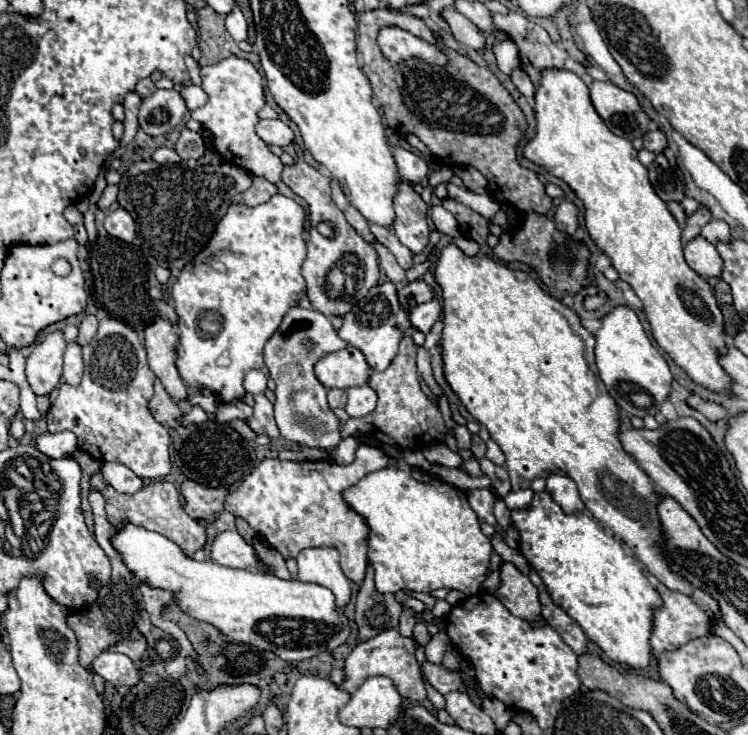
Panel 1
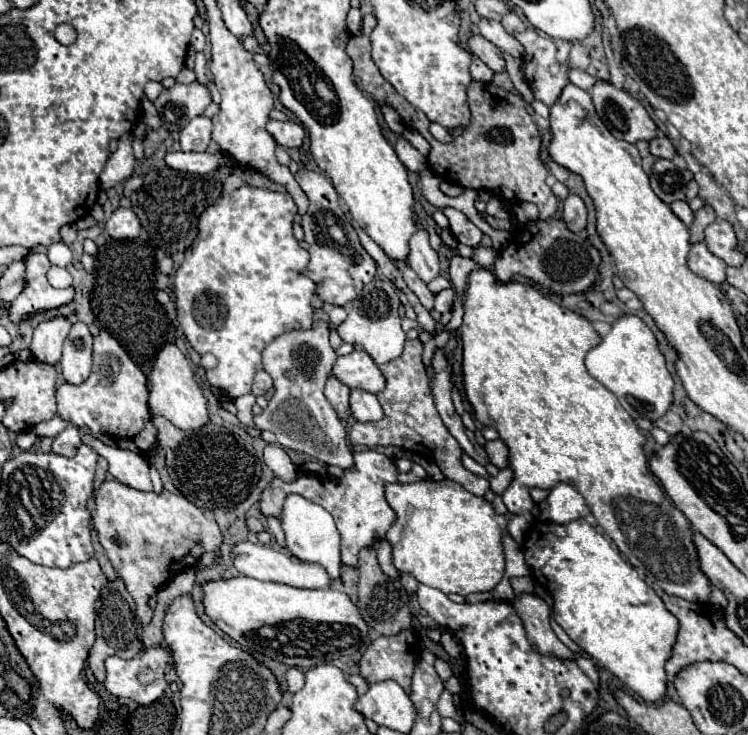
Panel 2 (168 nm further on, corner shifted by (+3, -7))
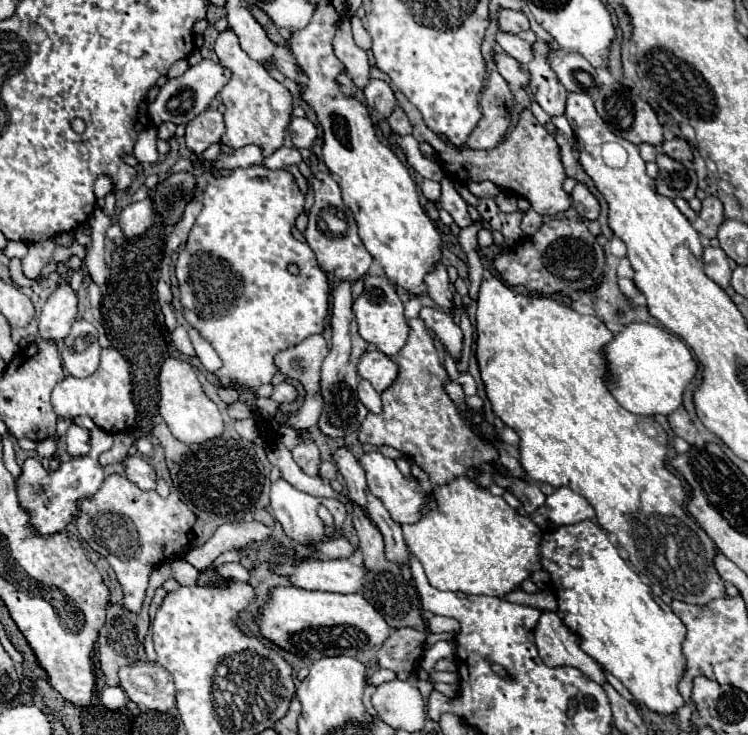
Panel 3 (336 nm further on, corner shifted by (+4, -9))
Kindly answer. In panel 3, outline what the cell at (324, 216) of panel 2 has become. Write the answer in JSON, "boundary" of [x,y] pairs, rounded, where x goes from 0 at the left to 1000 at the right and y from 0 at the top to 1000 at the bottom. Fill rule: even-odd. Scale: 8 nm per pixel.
{"boundary":[[[422,234],[417,239],[417,245],[414,245],[414,250],[417,250],[417,259],[420,259],[420,280],[414,283],[414,297],[412,297],[412,307],[406,313],[406,324],[409,324],[412,335],[420,340],[425,362],[436,373],[444,373],[449,378],[449,384],[476,384],[476,381],[481,381],[484,376],[492,373],[492,365],[495,365],[500,351],[487,337],[487,332],[484,332],[484,327],[481,327],[481,321],[476,316],[473,294],[471,294],[471,305],[465,302],[468,288],[457,275],[455,253],[449,250],[449,245],[436,234]],[[444,297],[457,299],[463,305],[463,310],[457,316],[452,316],[452,318],[444,316],[441,313],[441,299]]]}

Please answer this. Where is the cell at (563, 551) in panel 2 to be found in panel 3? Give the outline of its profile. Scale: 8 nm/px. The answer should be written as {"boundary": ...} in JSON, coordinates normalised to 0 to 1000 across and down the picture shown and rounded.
{"boundary":[[[781,707],[765,716],[746,716],[741,721],[727,721],[722,735],[722,767],[725,776],[735,781],[735,795],[746,814],[743,835],[751,841],[754,852],[773,865],[775,882],[786,893],[791,893],[810,914],[824,920],[856,958],[866,961],[880,971],[904,969],[912,961],[912,947],[906,944],[904,931],[917,906],[912,890],[917,852],[901,833],[885,830],[874,819],[869,800],[829,759],[824,743],[813,735],[810,724],[791,707]]]}

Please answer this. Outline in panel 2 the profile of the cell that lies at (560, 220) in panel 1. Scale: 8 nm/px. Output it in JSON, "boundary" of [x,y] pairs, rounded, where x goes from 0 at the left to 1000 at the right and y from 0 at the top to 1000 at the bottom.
{"boundary":[[[761,264],[753,275],[753,299],[766,316],[777,316],[785,307],[785,283],[771,264]]]}

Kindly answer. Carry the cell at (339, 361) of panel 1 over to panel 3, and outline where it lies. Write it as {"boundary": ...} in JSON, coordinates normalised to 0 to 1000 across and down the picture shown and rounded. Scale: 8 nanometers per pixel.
{"boundary":[[[489,479],[479,490],[479,512],[492,517],[505,536],[511,536],[532,512],[532,498],[511,479]]]}

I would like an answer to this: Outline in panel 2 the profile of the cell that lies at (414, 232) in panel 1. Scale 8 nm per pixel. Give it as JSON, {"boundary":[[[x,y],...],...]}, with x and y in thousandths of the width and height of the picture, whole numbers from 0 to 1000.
{"boundary":[[[560,310],[555,321],[549,321],[549,346],[547,346],[547,362],[560,373],[560,378],[574,386],[579,378],[587,376],[587,348],[574,332],[574,318]]]}

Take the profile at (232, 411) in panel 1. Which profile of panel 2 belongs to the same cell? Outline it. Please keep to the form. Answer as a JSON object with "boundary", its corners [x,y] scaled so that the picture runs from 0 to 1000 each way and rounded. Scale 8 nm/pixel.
{"boundary":[[[328,536],[314,541],[314,552],[317,552],[317,566],[328,580],[341,580],[336,571],[336,555],[341,550],[341,536]]]}

